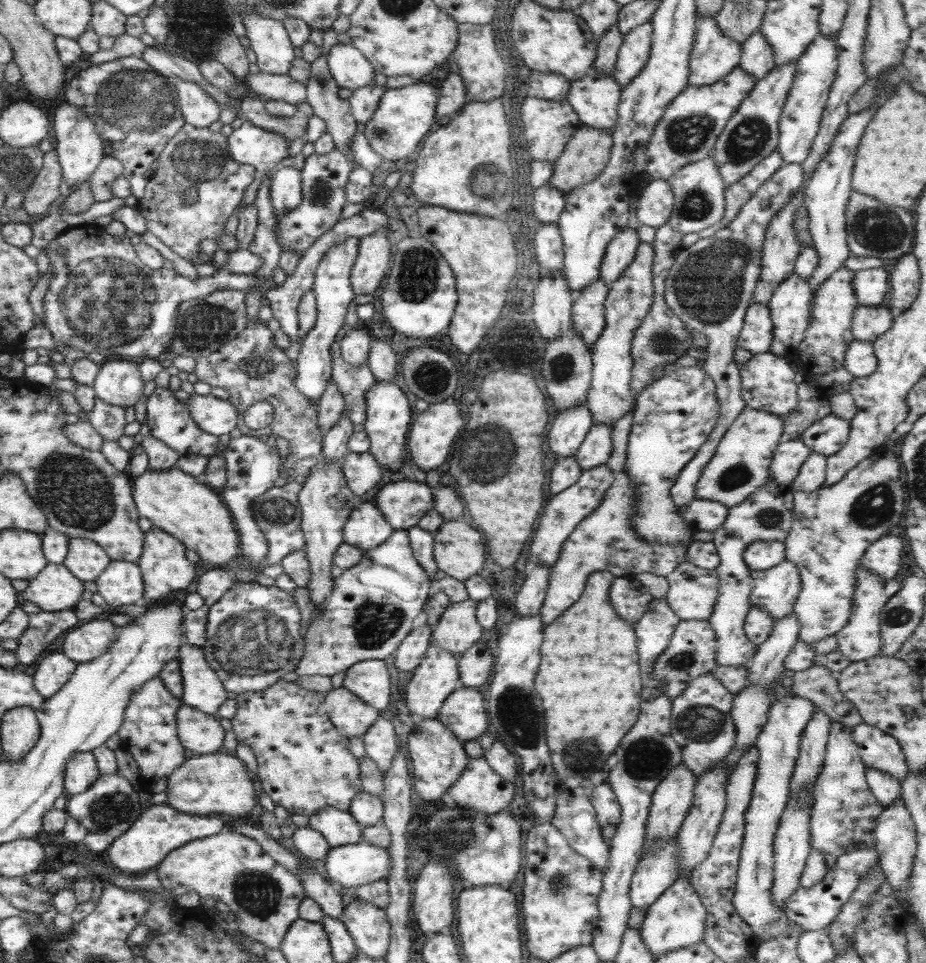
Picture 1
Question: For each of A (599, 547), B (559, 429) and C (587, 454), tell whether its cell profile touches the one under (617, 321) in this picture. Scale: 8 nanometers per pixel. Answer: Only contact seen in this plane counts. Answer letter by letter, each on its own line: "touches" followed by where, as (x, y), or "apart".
A: touches (620, 417)
B: touches (588, 411)
C: touches (602, 423)

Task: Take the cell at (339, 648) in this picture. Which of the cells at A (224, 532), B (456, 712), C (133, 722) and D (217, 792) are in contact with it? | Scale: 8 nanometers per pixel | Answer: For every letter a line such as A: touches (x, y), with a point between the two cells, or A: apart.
A: apart
B: apart
C: apart
D: apart

